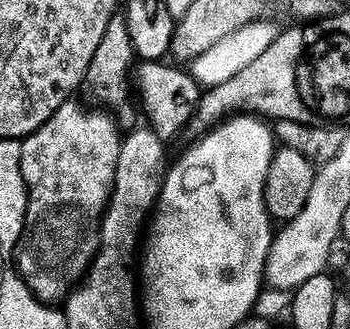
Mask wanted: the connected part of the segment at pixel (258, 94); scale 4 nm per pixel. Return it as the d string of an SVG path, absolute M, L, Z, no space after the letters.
M301 25L284 26L279 35L259 57L231 79L206 88L196 105L196 109L187 126L188 133L198 137L228 115L241 113L254 114L267 121L288 119L311 125L311 115L301 107L293 87L293 67L297 53L301 51L303 35Z

